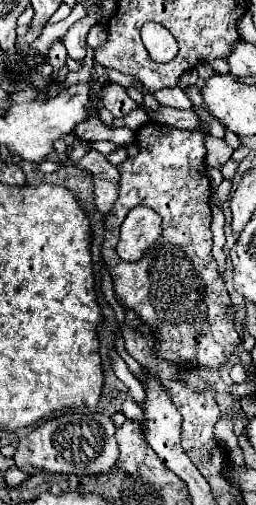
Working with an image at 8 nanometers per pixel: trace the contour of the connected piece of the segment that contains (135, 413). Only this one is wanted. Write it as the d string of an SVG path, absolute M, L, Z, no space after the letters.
M126 398L124 406L122 406L122 412L126 414L128 420L136 420L136 422L140 422L142 432L146 432L146 418L142 418L142 408L140 408L132 398Z

